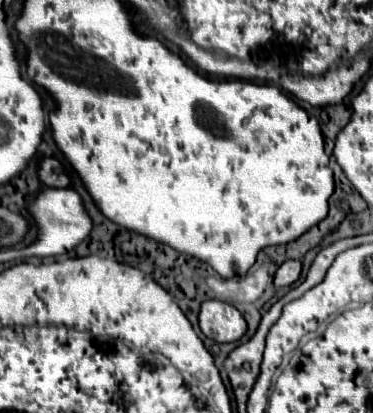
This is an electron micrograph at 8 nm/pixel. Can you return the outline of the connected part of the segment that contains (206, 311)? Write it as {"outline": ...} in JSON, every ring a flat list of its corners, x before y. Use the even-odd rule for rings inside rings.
{"outline":[[205,300,199,310,199,328,215,342,237,342,245,334,247,324,241,312,229,302]]}

